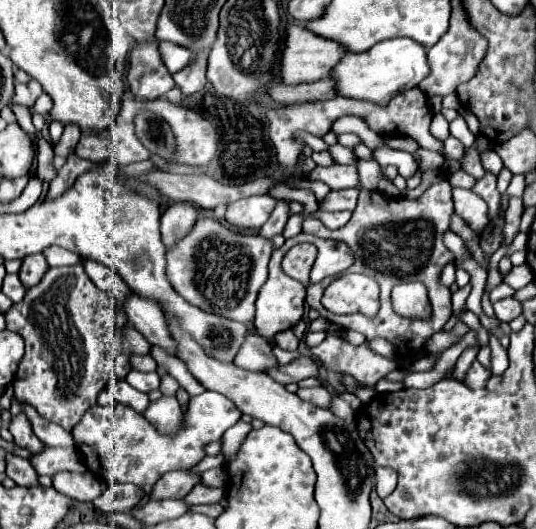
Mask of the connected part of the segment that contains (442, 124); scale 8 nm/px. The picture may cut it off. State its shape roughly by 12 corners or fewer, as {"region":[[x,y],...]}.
{"region":[[433,114],[430,132],[440,141],[450,136],[449,122]]}

